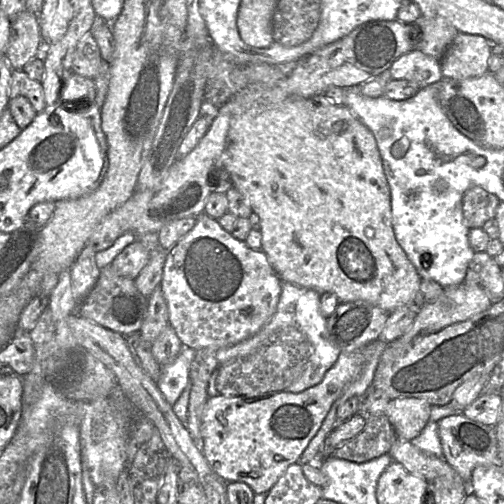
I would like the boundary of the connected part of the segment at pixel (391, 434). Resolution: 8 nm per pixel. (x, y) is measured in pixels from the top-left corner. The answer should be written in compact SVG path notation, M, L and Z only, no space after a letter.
M366 414L363 430L354 438L337 447L330 457L355 463L368 462L388 454L397 435L384 414Z

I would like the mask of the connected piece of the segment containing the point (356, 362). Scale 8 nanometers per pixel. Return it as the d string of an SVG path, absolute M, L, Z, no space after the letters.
M379 339L354 351L340 352L336 363L317 385L300 393L281 391L254 397L208 397L201 416L200 449L212 470L226 483L243 482L254 494L266 494L286 469L299 461L310 441L317 434L334 401L361 374L370 359L378 359L387 343Z

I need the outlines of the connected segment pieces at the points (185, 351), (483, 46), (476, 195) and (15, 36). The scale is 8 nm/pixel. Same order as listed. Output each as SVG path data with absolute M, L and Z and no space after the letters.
M182 344L182 349L177 357L171 363L160 367L160 376L156 384L171 405L191 383L190 366L195 351Z
M459 33L440 60L442 77L464 80L489 72L491 45L480 35Z
M480 186L469 188L462 198L462 211L466 225L482 228L485 222L494 218L500 200Z
M22 11L11 20L6 59L12 70L22 70L33 58L42 54L42 37L37 14Z

